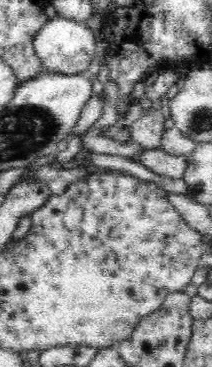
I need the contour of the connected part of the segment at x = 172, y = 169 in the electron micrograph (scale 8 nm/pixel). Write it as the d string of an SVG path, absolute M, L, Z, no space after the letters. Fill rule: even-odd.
M162 148L142 152L137 161L146 165L150 171L170 179L183 179L187 168L186 157L170 155Z

